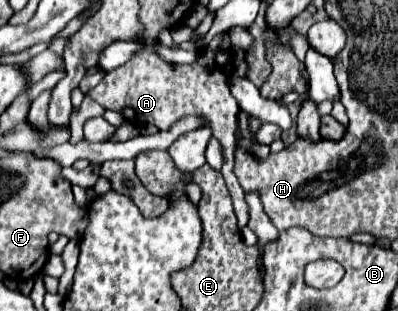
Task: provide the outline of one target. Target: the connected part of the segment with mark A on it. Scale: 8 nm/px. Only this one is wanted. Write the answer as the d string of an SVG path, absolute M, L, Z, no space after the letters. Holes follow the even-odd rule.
M142 50L132 60L114 68L104 76L104 80L88 90L88 96L96 100L106 110L116 110L126 116L126 120L134 124L156 124L160 130L168 130L172 124L186 116L202 116L204 126L212 130L214 138L222 144L224 163L222 176L226 178L226 186L232 196L234 212L238 218L238 228L248 224L248 206L244 202L244 192L234 176L234 130L237 129L238 104L228 90L228 76L232 66L232 56L220 50L202 50L198 60L192 66L180 66L160 60L150 50ZM116 86L116 88L112 88Z

